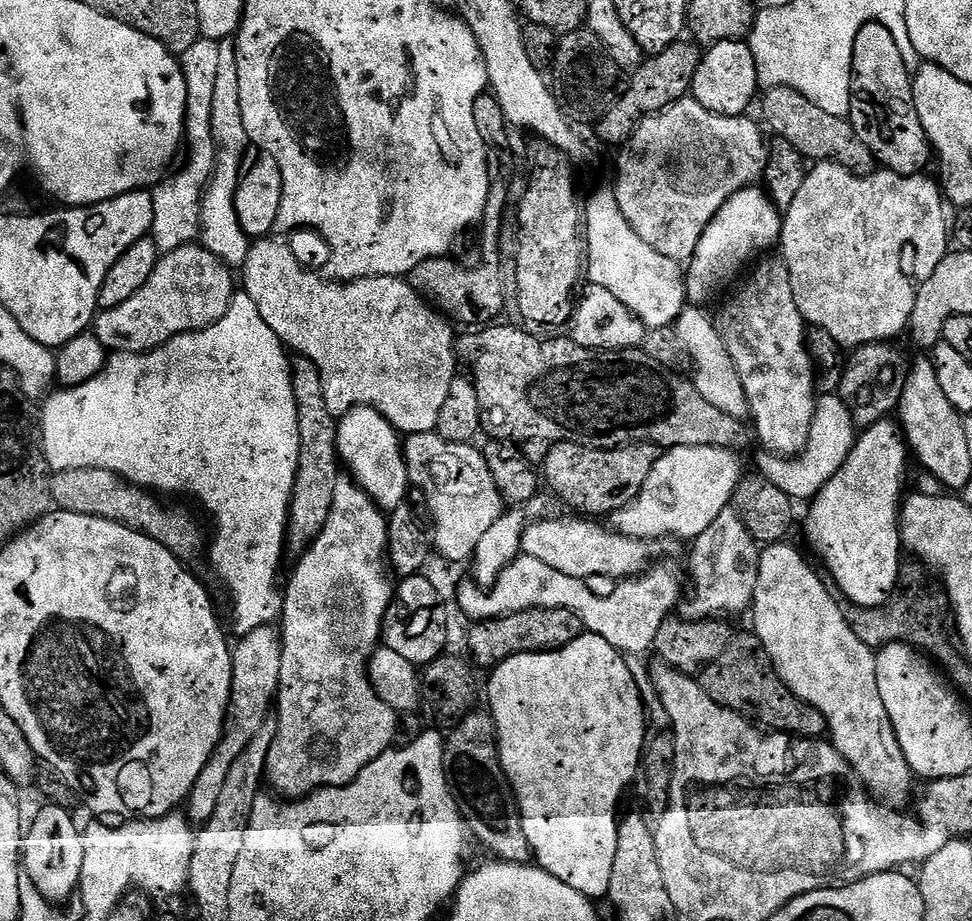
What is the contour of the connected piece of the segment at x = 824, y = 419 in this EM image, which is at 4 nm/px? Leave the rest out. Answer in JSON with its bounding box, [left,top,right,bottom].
[759,394,858,501]

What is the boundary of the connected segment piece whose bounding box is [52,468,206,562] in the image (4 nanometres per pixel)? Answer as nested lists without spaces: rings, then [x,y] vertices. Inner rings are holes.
[[[79,468],[55,473],[52,478],[52,502],[62,512],[86,514],[143,532],[185,562],[191,562],[206,548],[206,532],[204,536],[199,522],[186,509],[179,508],[176,505],[179,503],[165,502],[149,489],[139,488],[105,468]]]

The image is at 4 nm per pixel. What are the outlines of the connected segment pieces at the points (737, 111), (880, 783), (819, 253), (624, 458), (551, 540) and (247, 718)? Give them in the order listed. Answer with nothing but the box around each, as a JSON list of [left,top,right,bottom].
[[691,40,758,116],[750,542,914,806],[778,162,946,350],[542,442,661,518],[521,516,653,582],[186,626,282,825]]

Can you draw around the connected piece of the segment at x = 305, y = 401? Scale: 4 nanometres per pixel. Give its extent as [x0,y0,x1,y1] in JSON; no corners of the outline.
[286,355,342,554]

